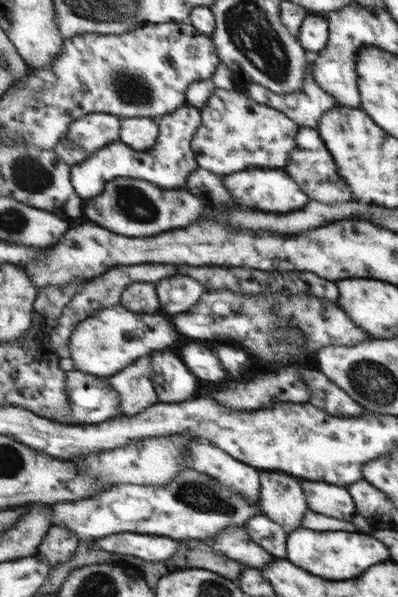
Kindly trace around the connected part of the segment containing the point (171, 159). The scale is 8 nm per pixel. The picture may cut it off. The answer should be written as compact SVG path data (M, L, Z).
M186 104L159 119L160 133L153 148L138 151L121 139L93 153L84 163L71 166L74 189L83 198L104 193L105 185L118 178L134 178L155 183L159 188L185 188L188 178L199 168L192 142L202 125L201 108Z

